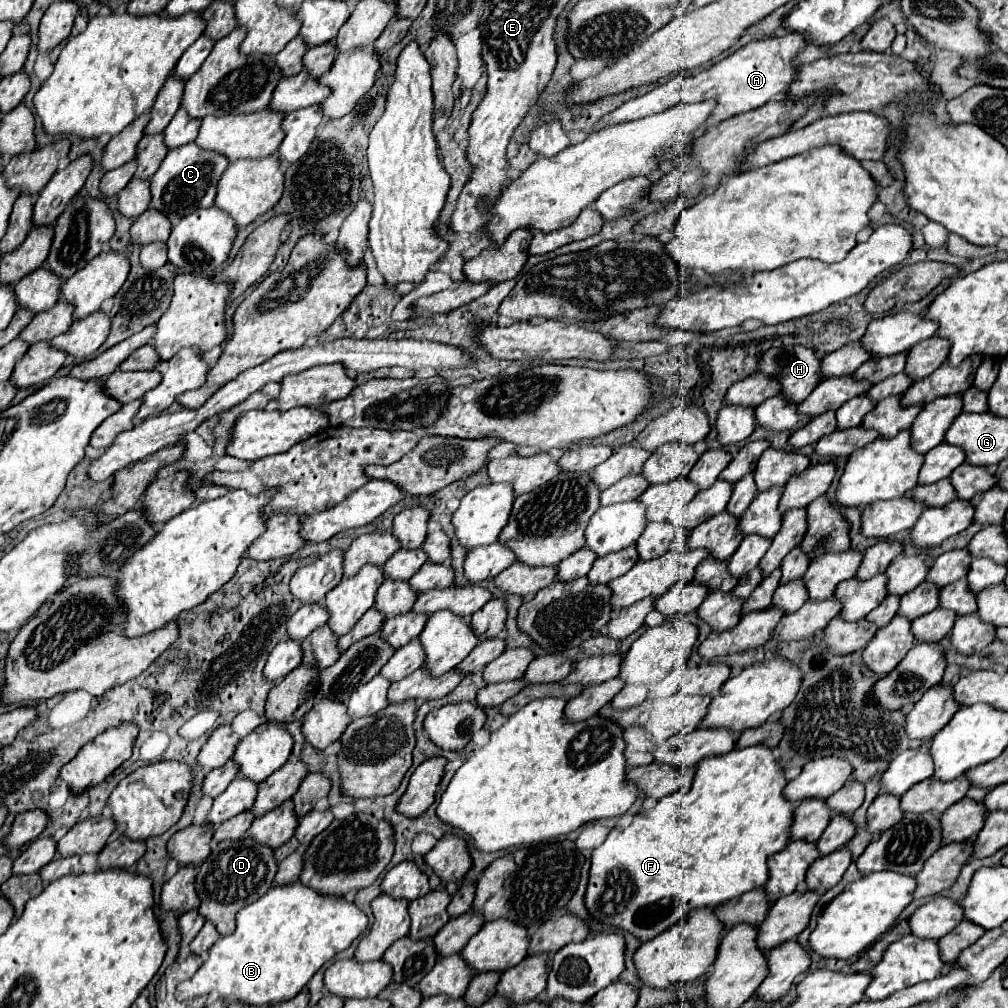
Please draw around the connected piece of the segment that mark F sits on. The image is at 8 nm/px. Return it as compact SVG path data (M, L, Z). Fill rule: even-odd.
M768 746L734 748L728 754L708 756L698 764L690 790L672 792L652 810L640 812L626 828L614 828L592 854L586 908L594 920L620 926L646 940L656 938L696 908L716 908L768 882L768 856L782 852L790 842L794 804L784 798L784 768Z

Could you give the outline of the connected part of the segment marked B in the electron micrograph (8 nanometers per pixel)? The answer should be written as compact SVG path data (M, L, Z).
M302 882L272 886L260 900L238 912L234 934L220 936L200 970L180 982L176 990L178 1000L202 994L254 1006L290 1000L310 982L322 964L346 950L366 926L368 916L344 896L320 894Z

